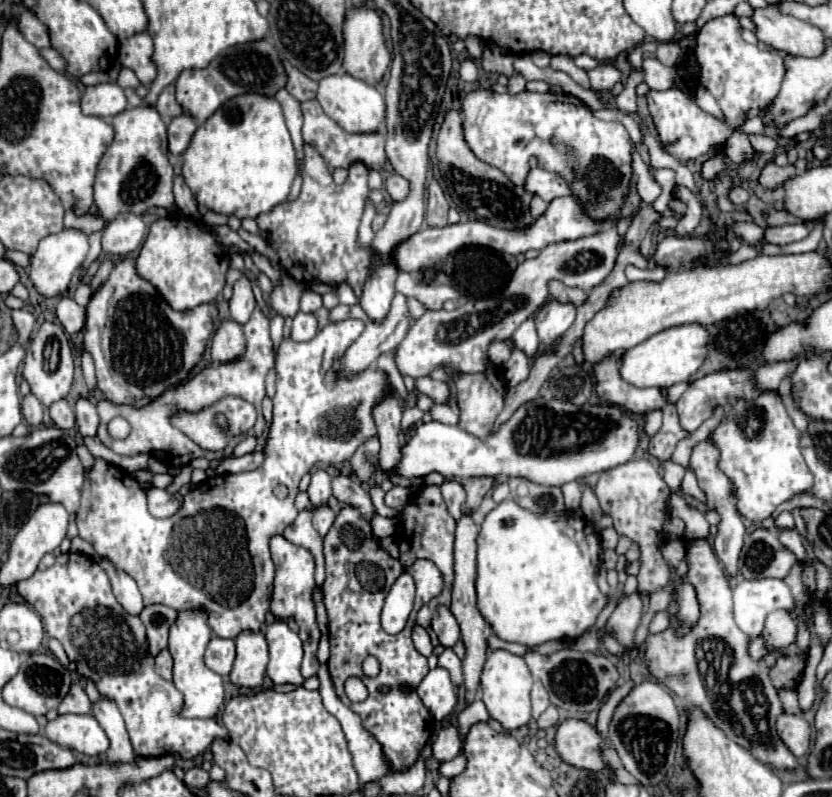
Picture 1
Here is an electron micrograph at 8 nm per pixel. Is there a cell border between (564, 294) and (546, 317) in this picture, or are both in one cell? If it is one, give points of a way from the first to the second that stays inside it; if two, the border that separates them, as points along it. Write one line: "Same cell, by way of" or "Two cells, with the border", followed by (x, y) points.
Two cells, with the border (550, 299), (554, 299), (554, 301), (560, 302), (562, 305), (573, 305), (576, 308)

